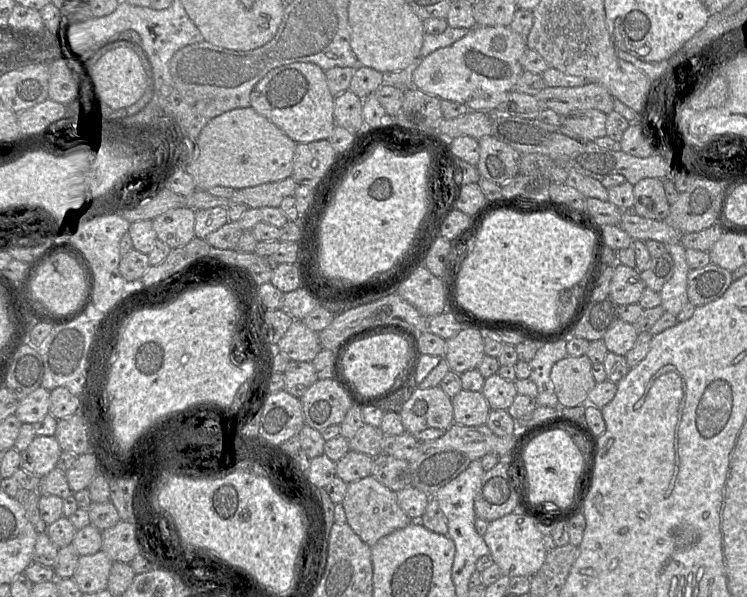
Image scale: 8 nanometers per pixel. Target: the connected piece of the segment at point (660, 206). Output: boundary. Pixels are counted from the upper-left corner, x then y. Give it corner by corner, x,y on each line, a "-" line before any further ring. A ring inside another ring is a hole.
644,178
633,186
632,211
640,217
664,221
670,212
663,179

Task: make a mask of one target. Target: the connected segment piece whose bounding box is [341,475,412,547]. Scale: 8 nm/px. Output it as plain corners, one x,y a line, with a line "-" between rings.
369,475
347,484
347,490
341,502
347,524
370,547
380,538
411,523
412,520
397,503
396,492
391,491
374,476

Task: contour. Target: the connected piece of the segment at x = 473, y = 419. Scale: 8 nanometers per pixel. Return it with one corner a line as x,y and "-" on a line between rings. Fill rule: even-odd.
461,389
452,397
454,423
479,426
487,422
490,406
481,391

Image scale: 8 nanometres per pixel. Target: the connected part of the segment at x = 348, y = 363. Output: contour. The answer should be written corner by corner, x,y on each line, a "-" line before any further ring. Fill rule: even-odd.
381,334
354,342
342,356
342,372
364,397
386,392
402,370
408,356
406,340
396,334

